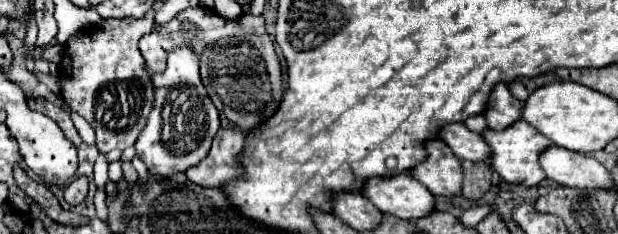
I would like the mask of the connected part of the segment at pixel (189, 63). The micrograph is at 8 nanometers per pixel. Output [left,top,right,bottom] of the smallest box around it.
[135,46,219,178]

